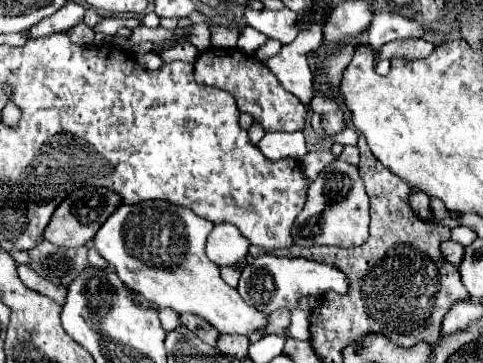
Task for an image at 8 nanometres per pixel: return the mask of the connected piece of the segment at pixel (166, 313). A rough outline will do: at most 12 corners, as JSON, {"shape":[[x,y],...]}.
{"shape":[[171,309],[159,311],[161,325],[170,332],[181,325],[179,314]]}

